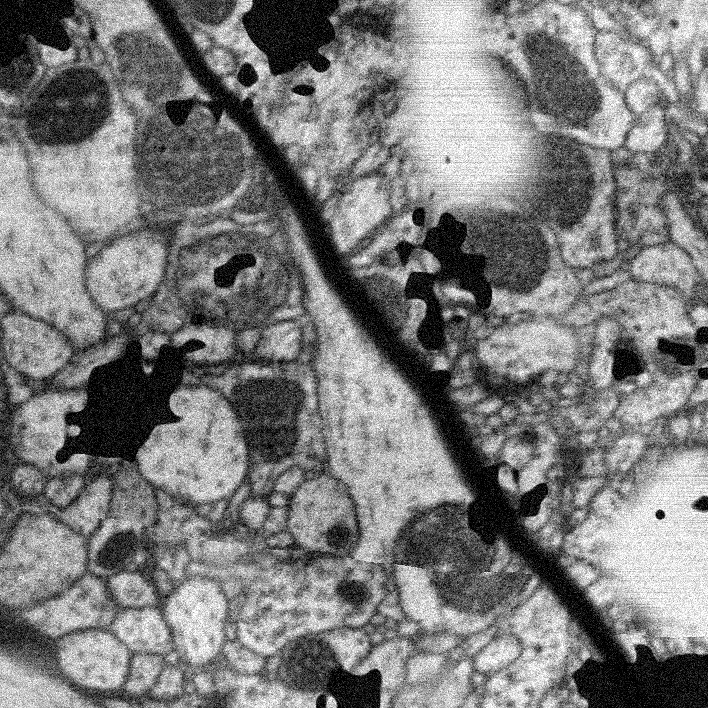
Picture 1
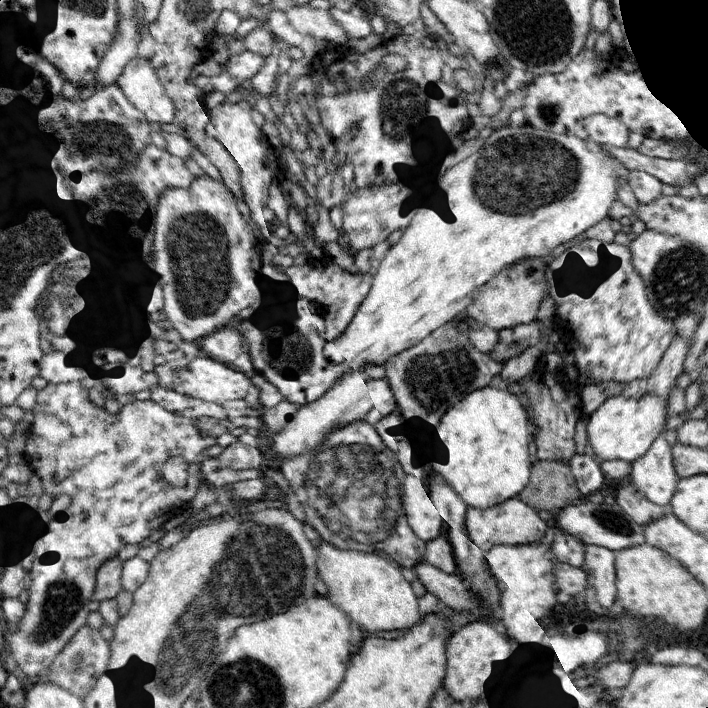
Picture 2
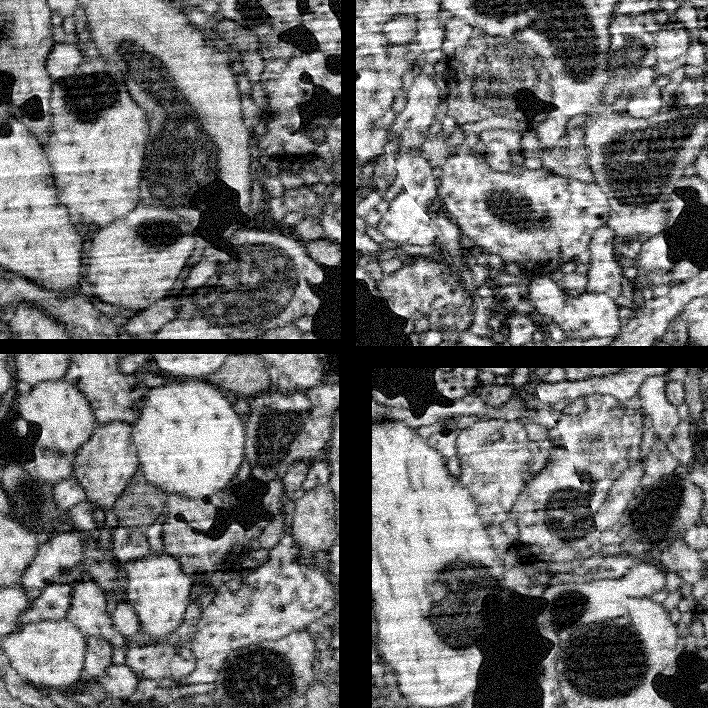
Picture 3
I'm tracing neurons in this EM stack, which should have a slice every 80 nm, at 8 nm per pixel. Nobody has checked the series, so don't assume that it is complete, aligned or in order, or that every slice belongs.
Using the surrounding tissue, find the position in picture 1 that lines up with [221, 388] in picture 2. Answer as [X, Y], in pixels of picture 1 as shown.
[349, 227]

